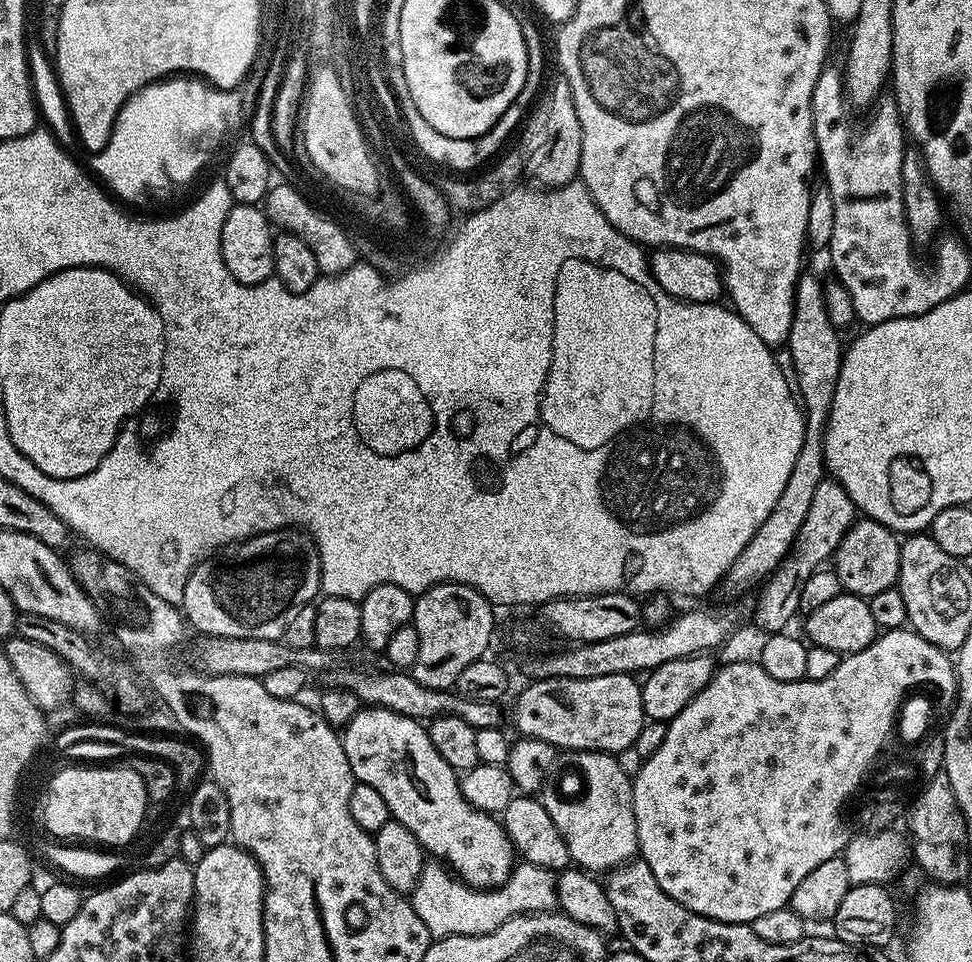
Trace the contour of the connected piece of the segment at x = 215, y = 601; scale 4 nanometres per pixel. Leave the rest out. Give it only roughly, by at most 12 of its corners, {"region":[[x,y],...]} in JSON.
{"region":[[299,527],[205,558],[178,602],[201,637],[281,639],[320,591]]}

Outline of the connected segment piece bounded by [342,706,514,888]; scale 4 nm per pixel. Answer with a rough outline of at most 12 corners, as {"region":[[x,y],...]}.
{"region":[[364,706],[344,725],[353,777],[473,888],[514,847],[421,721]]}

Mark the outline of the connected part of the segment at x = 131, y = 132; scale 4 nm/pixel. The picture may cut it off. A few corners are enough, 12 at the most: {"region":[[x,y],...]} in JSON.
{"region":[[165,78],[124,103],[91,157],[121,201],[190,183],[240,108]]}

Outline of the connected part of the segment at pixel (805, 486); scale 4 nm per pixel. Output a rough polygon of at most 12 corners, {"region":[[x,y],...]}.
{"region":[[801,275],[786,351],[802,405],[798,458],[770,518],[726,569],[736,588],[783,562],[826,479],[845,345],[829,297]]}

